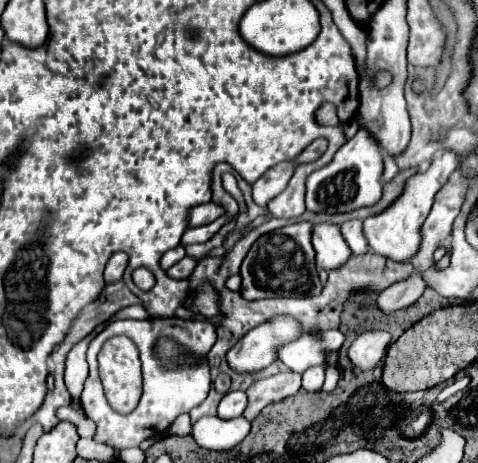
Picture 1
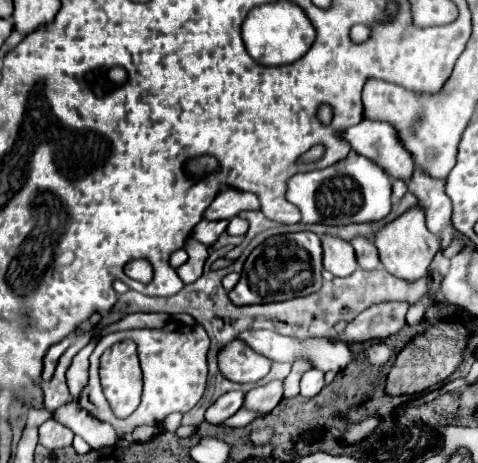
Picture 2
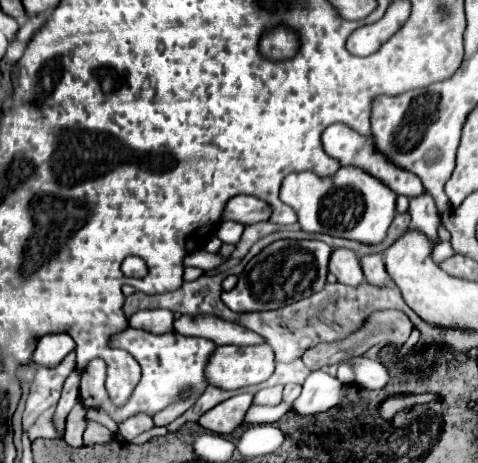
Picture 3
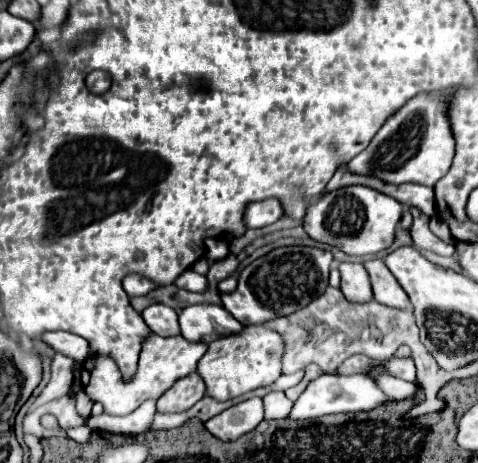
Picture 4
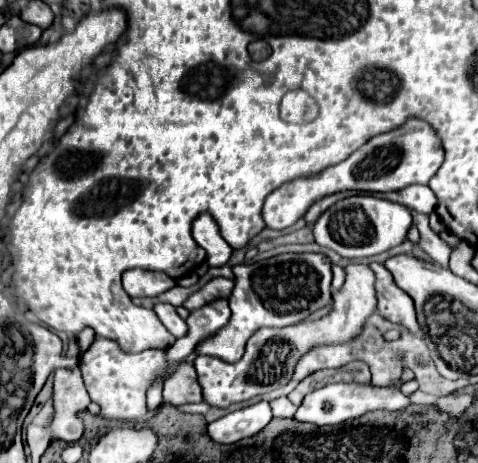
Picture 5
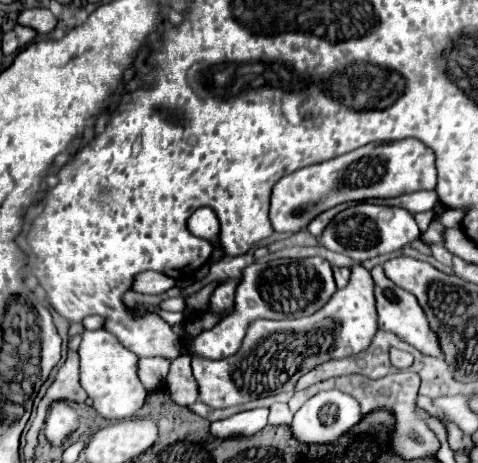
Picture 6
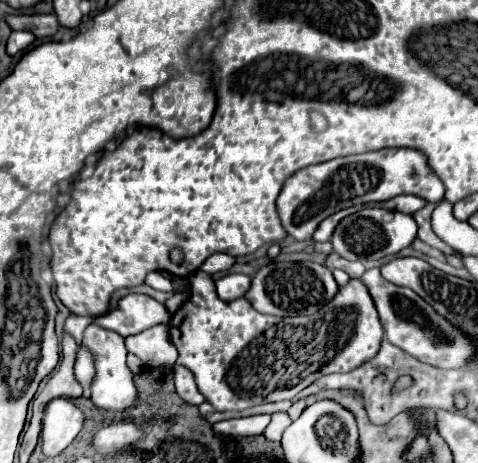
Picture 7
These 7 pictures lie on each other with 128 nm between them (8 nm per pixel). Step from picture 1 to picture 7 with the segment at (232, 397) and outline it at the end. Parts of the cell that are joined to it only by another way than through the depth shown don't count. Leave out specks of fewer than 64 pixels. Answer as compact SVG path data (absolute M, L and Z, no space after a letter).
M268 414L248 416L248 418L234 418L234 420L216 422L214 432L224 434L224 436L256 436L256 434L264 432L268 422L270 422Z

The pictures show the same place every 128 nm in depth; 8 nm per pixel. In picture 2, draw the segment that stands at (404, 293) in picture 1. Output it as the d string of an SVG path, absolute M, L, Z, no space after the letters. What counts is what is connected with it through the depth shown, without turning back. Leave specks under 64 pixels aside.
M382 302L360 312L338 340L346 344L363 344L370 341L384 340L396 334L406 324L408 302Z

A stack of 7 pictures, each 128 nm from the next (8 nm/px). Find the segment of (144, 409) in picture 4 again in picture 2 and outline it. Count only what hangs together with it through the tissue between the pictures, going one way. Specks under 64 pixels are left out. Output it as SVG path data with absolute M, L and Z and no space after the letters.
M140 426L140 428L136 428L136 432L134 432L132 436L134 436L136 442L148 442L148 440L152 440L158 432L160 432L158 428L152 428L152 426Z

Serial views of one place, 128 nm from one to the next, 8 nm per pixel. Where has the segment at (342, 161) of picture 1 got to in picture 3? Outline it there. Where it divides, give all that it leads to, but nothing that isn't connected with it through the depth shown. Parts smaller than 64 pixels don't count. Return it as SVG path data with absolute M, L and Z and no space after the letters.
M340 168L332 176L314 176L314 172L288 174L280 188L280 200L296 210L304 232L322 232L364 244L378 244L386 238L396 210L396 194L362 168Z

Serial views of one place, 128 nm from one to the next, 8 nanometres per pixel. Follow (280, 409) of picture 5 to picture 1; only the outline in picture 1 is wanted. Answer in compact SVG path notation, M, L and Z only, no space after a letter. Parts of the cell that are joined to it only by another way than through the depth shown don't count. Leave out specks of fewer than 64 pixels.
M282 372L264 380L256 380L248 390L248 408L244 412L246 420L254 420L268 404L296 394L302 388L302 376L294 372Z

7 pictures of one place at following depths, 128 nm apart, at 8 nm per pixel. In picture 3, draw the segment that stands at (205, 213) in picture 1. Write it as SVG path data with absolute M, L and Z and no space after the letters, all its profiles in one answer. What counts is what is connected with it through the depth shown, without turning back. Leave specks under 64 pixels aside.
M234 196L226 202L222 220L236 220L240 224L254 224L260 220L268 220L272 214L270 206L256 196Z

